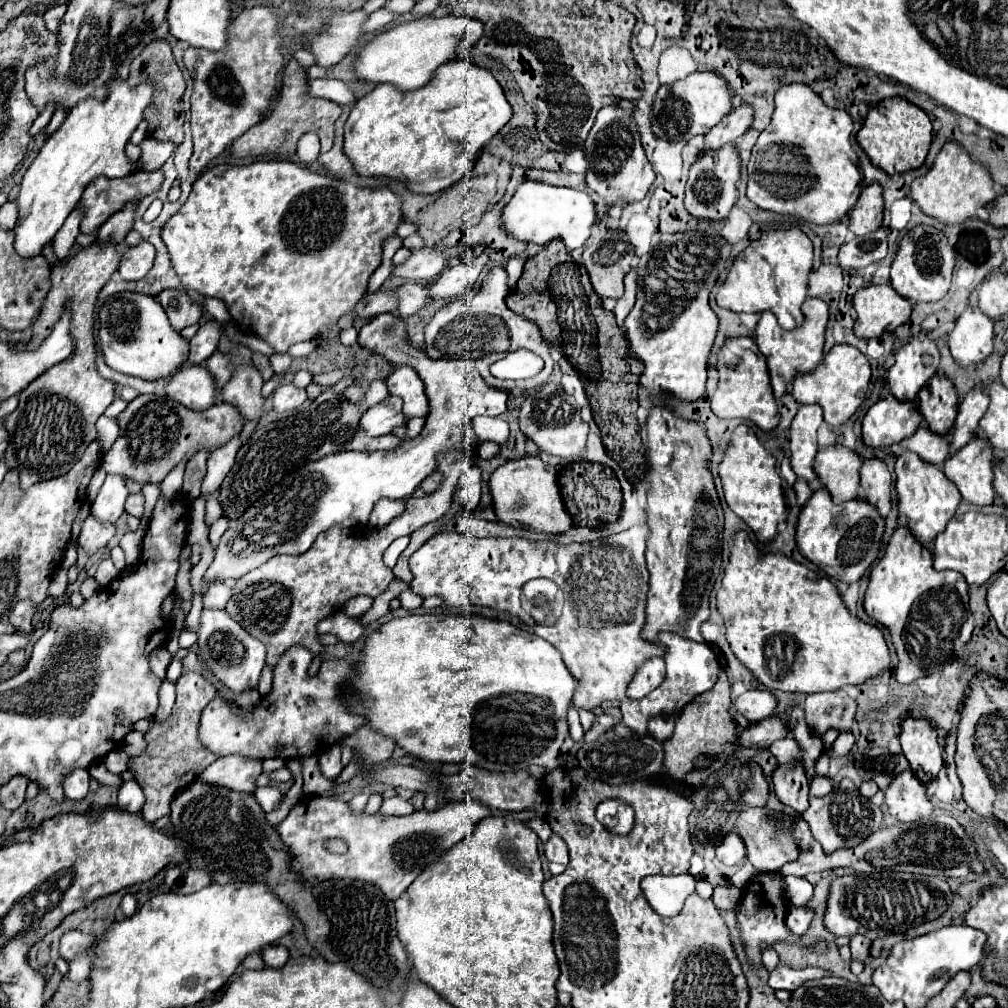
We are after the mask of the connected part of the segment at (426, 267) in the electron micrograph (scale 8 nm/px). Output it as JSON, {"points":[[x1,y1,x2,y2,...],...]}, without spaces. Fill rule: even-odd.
{"points":[[422,247,420,251,414,251,406,263,392,265,392,275,412,281,424,281,424,279,436,279,446,267,446,259,442,249,434,247]]}

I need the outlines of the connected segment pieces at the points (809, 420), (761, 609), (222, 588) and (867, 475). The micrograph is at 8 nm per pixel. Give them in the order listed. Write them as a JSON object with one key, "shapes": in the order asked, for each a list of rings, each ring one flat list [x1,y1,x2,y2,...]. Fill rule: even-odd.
{"shapes":[[[802,405,790,425,790,465,794,473,806,481,816,479,812,459,818,451,816,431,822,425,822,411,818,405]],[[746,531,734,535,730,561,724,569,722,585,716,593,716,607,724,617,726,641,738,661,768,689,790,693,822,693,836,691,844,685,858,685,882,673,890,663,884,635,878,627,850,615,836,587,810,569,784,557,782,553,760,553,748,539]],[[220,581,210,583,210,587,204,593,204,607,206,609,224,609,230,595,232,595,232,591,224,583,220,583]],[[866,459,860,467,860,485,866,501,878,509,880,517,886,517,892,509,892,475,884,461]]]}

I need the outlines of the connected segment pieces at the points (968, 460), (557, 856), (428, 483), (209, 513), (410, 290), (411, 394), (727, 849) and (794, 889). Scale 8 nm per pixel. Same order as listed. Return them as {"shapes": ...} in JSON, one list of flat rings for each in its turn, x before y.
{"shapes":[[[974,437,948,461,944,461,944,475,958,487,962,501,972,505,992,505,992,465,990,445]],[[552,835,546,845,544,845,544,855,548,861,556,861,556,863,562,863,562,865,568,865,568,849,566,849,566,843,558,837,558,835]],[[434,471,432,475,428,475,428,479,424,479,424,483,420,483,420,487,424,489,424,493,434,493,442,483,442,475,438,471]],[[213,494,206,499,206,526,210,527,217,518,222,515,222,505,217,499,217,494]],[[404,283,402,287,396,289,396,295,398,295,398,313,402,317,418,313,428,303,426,287,420,283]],[[406,365,396,367,386,379,386,385,392,395,400,395,404,399,404,415,408,419,428,415,430,405,424,391,424,383,412,367,406,367]],[[730,831,722,837,720,845,716,847,716,857,724,863,724,865,740,865,746,855,744,855,744,843,740,843,736,831]],[[784,877,786,899,790,907,804,907,812,897,812,885,804,877]]]}

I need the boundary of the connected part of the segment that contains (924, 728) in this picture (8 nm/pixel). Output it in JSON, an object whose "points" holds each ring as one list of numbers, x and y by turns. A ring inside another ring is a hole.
{"points":[[908,717,902,723,900,745,916,775,928,775,930,779,938,775,942,767,942,749,938,745,936,729,926,719]]}

